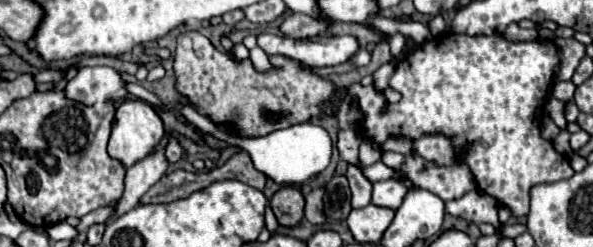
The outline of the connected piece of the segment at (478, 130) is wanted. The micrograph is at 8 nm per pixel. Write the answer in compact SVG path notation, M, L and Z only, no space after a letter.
M435 36L405 60L401 60L397 72L393 74L391 86L395 86L395 90L401 94L397 104L387 102L383 90L379 90L375 84L353 84L347 88L347 94L357 98L359 110L365 116L361 122L363 138L375 140L375 144L381 146L389 136L419 140L425 134L443 134L451 140L457 158L471 168L477 186L483 192L495 196L501 204L509 206L513 216L525 216L529 212L529 192L533 186L551 184L575 174L569 166L569 160L557 154L553 144L543 140L539 134L539 112L543 98L549 98L557 64L559 50L551 40L509 42L503 36L463 36L463 42L459 42L455 36L445 36L441 42L441 36Z

